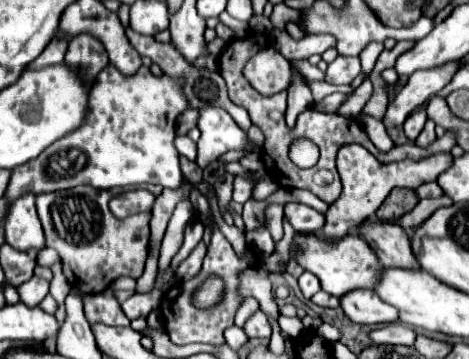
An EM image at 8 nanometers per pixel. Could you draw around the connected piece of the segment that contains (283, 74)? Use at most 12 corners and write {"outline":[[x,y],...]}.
{"outline":[[274,47],[256,53],[244,67],[262,95],[284,91],[290,61]]}

